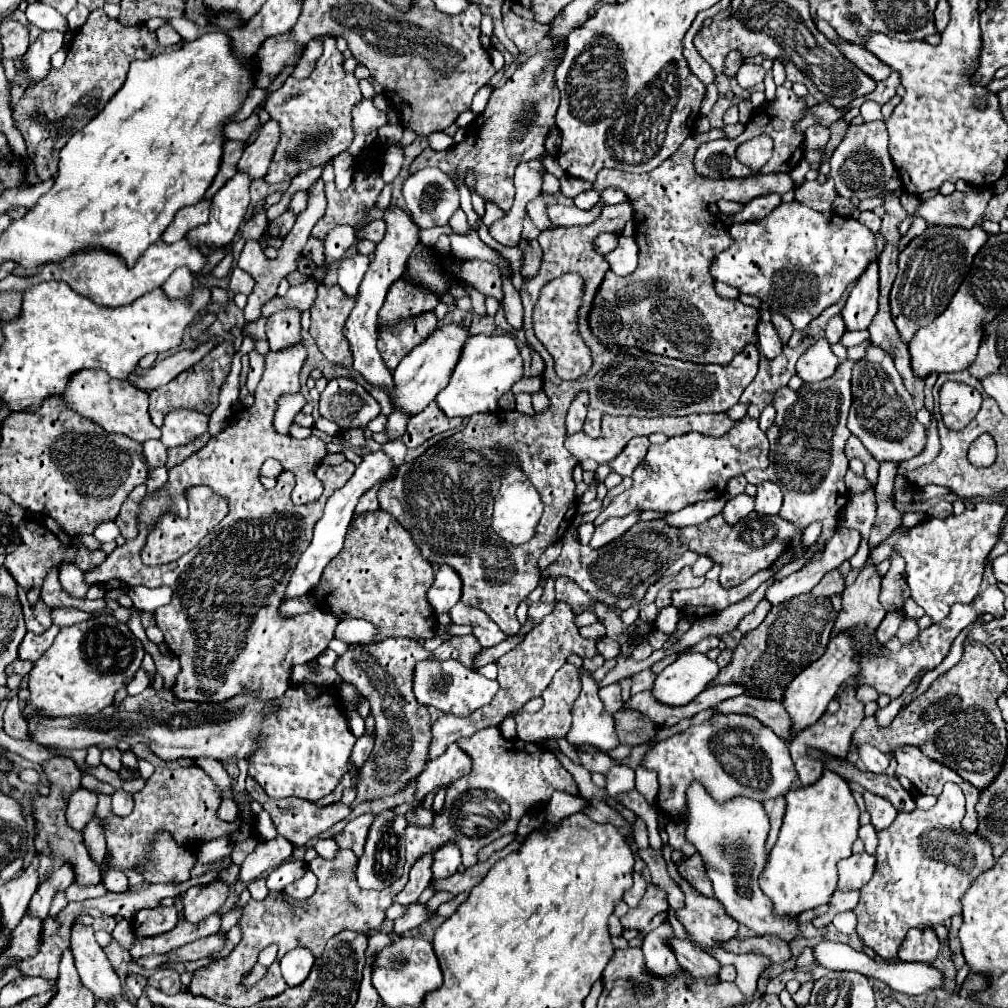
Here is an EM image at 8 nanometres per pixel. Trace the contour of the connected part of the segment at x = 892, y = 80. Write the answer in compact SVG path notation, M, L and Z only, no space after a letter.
M891 73L885 81L879 81L877 83L877 89L873 93L853 99L853 107L861 107L865 101L877 101L879 105L885 105L895 95L895 87L897 85L899 85L899 75L897 73Z

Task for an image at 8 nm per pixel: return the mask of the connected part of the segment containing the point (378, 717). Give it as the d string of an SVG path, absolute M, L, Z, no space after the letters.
M465 635L465 637L453 637L451 641L445 641L441 645L441 651L427 651L423 649L415 639L403 639L403 637L391 637L385 639L381 643L357 643L357 645L349 645L349 649L339 655L339 659L335 661L335 671L339 673L339 677L345 683L351 683L359 689L359 693L369 701L371 705L371 713L375 717L375 747L367 759L367 763L361 769L361 779L359 779L359 787L357 787L357 797L353 801L353 807L357 803L365 803L365 801L373 801L373 799L383 799L389 795L399 793L401 789L405 789L415 777L421 775L421 771L425 769L425 763L429 761L429 743L431 743L431 717L427 707L419 705L415 701L413 695L413 667L417 661L423 659L457 659L463 665L467 665L469 669L475 669L475 657L481 653L481 645L477 643L477 639L473 635Z

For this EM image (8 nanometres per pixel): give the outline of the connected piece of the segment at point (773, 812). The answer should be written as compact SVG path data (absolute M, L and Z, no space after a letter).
M771 799L771 801L765 801L763 803L769 819L771 819L771 831L769 831L769 839L767 839L767 849L771 849L777 841L777 833L779 833L779 827L781 827L781 819L785 815L785 799Z

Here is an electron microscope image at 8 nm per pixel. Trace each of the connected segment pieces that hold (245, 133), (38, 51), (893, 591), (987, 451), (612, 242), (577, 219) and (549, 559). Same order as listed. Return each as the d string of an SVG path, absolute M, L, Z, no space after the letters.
M253 113L249 119L241 123L229 123L223 129L225 139L237 139L237 141L247 141L247 137L253 133L253 129L259 125L259 117Z
M43 31L37 41L23 55L23 65L29 71L29 81L43 79L51 69L51 55L63 47L61 31Z
M891 553L889 561L891 561L891 567L881 581L879 601L885 607L885 611L897 611L903 607L903 601L909 597L909 587L903 577L905 573L903 557L899 553Z
M991 435L977 437L969 447L969 461L977 467L989 467L995 461L995 457L997 457L997 451Z
M601 233L601 235L595 239L595 247L597 247L597 251L601 251L603 255L605 255L605 253L611 253L611 251L615 249L615 245L617 245L617 235L613 235L613 233Z
M599 201L597 207L593 207L591 211L581 211L575 205L573 207L565 207L565 205L549 205L547 214L555 227L569 227L569 225L589 225L597 219L597 215L601 213L603 203Z
M562 540L557 541L557 543L553 543L553 545L549 545L549 547L543 551L543 555L539 557L538 565L540 570L545 571L545 569L557 559L561 550Z

